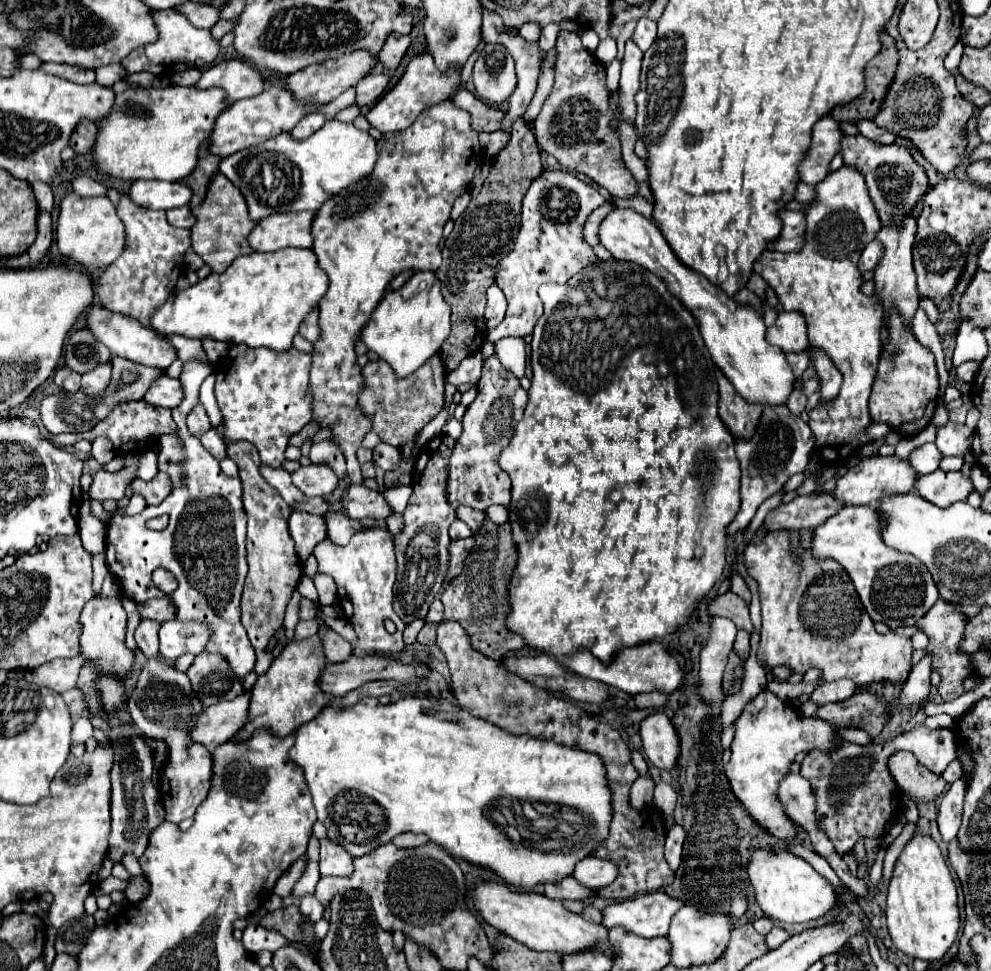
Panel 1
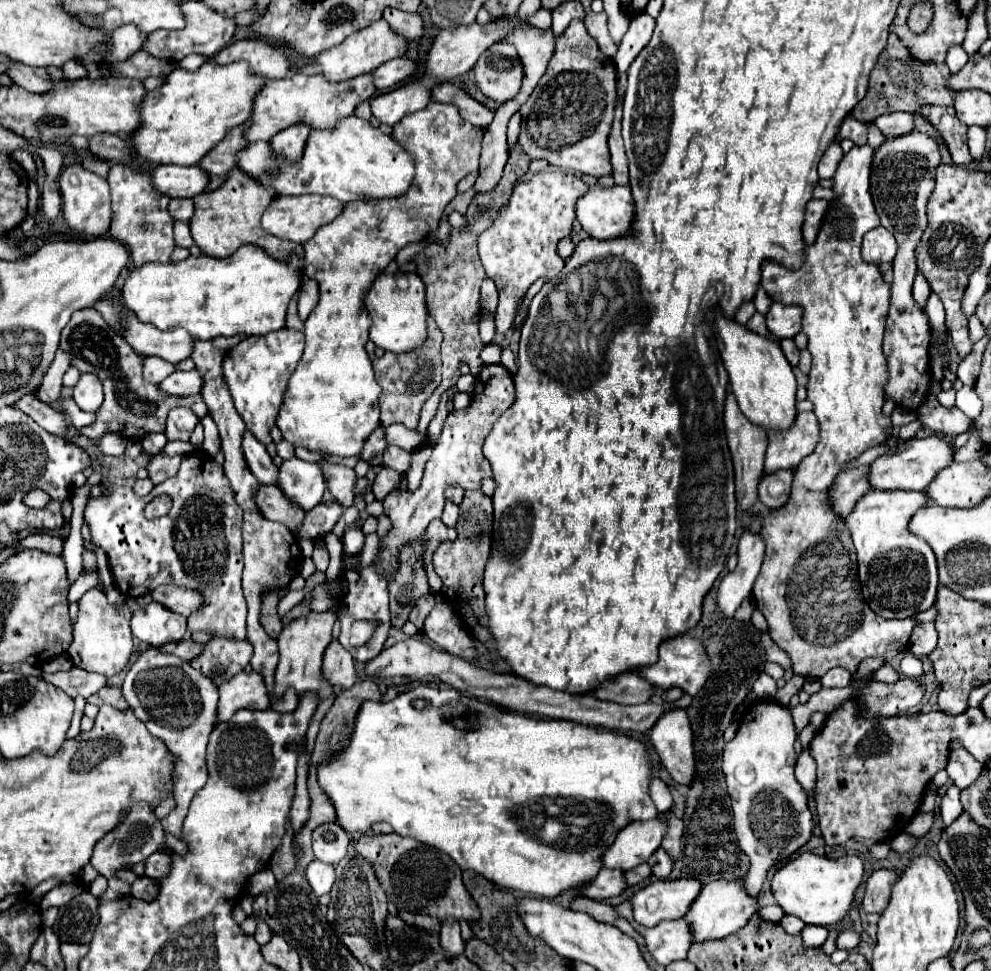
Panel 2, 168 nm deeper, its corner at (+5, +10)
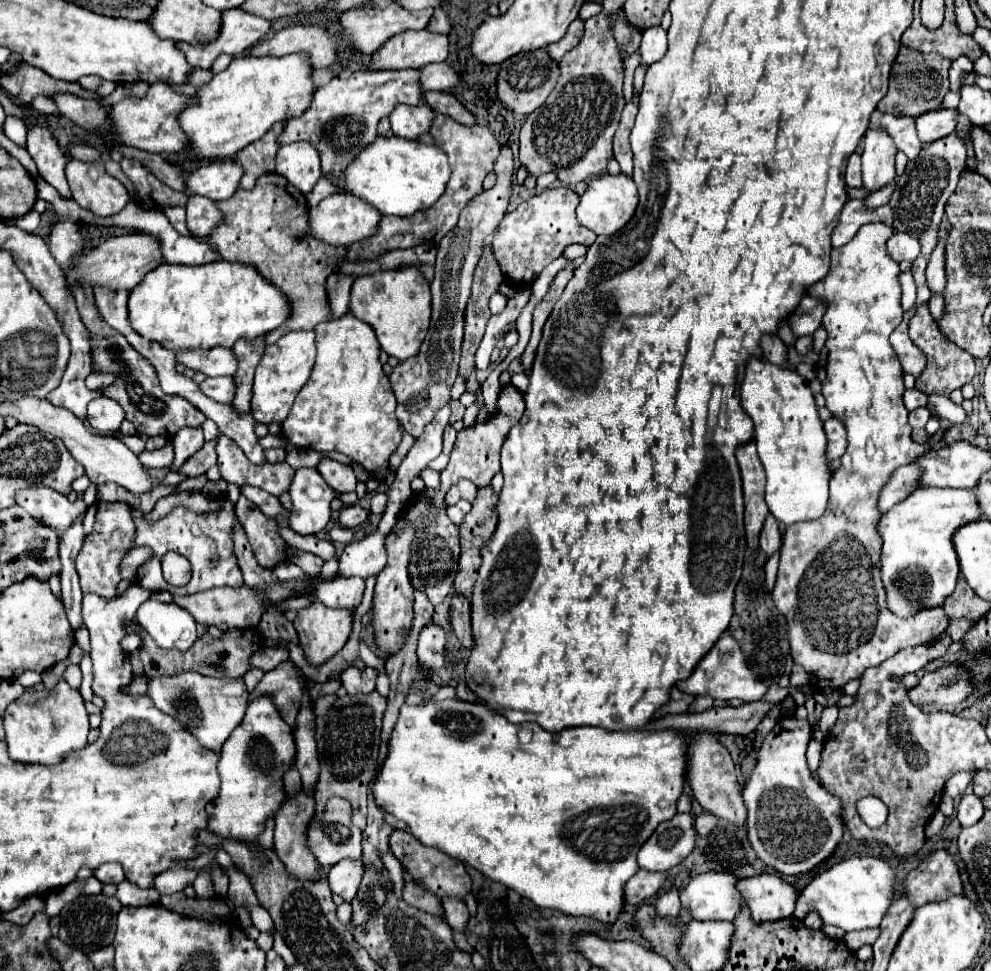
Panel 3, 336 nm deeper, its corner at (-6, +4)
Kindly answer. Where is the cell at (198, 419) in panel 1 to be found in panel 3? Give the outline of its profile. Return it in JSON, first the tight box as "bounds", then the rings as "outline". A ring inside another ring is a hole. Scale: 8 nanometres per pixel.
{"bounds":[169,426,203,472],"outline":[[[185,426],[185,430],[179,430],[171,444],[173,444],[173,450],[175,450],[175,458],[173,458],[173,464],[169,466],[171,472],[179,472],[179,468],[187,462],[187,458],[191,458],[201,446],[203,446],[203,430],[201,428],[191,428],[191,426]]]}

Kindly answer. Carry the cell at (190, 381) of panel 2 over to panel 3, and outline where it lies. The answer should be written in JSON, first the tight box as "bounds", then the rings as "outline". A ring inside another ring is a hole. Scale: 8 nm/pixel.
{"bounds":[201,376,237,404],"outline":[[[217,376],[217,378],[207,378],[207,380],[201,384],[201,392],[203,392],[205,396],[217,400],[217,402],[233,404],[237,386],[235,386],[233,376]]]}

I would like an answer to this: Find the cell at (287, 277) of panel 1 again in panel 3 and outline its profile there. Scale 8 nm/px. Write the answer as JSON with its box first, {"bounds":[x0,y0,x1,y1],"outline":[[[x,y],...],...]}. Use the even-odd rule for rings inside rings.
{"bounds":[129,262,289,352],"outline":[[[211,262],[203,266],[181,266],[181,264],[165,264],[157,270],[149,272],[145,276],[145,282],[129,292],[129,324],[131,328],[151,340],[159,342],[163,348],[169,348],[173,352],[183,350],[209,350],[215,346],[231,348],[239,338],[259,338],[267,332],[279,328],[285,318],[289,316],[289,304],[285,302],[285,296],[275,290],[269,282],[265,282],[257,270],[251,266],[241,266],[233,262]]]}

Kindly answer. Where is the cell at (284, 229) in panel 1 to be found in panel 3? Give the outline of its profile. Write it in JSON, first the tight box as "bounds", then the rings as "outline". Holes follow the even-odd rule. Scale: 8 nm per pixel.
{"bounds":[309,192,383,246],"outline":[[[347,192],[331,194],[325,200],[321,200],[319,206],[309,210],[309,226],[311,226],[313,236],[333,246],[347,246],[363,238],[369,238],[371,234],[375,234],[381,218],[383,214],[377,212],[369,202],[355,198],[353,194],[347,194]]]}

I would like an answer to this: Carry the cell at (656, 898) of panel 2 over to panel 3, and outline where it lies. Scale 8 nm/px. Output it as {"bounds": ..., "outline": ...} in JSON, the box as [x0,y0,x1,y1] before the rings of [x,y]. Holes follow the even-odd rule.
{"bounds":[679,872,741,920],"outline":[[[731,872],[699,874],[679,890],[679,896],[693,920],[735,920],[741,910],[737,876]]]}

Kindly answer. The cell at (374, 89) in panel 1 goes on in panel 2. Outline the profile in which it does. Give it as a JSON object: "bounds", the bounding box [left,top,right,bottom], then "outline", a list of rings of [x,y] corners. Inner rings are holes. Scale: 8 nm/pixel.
{"bounds":[372,58,416,92],"outline":[[[394,58],[384,62],[382,66],[378,66],[376,70],[372,70],[372,78],[374,78],[374,86],[376,90],[384,92],[390,90],[398,84],[402,84],[404,80],[408,80],[416,70],[416,64],[408,58]]]}

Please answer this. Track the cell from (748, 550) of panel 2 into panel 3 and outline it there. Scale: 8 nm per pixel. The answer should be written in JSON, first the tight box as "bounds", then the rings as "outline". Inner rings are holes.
{"bounds":[759,514,781,556],"outline":[[[769,514],[765,524],[763,524],[759,546],[767,556],[771,556],[775,550],[781,548],[781,526],[773,514]]]}

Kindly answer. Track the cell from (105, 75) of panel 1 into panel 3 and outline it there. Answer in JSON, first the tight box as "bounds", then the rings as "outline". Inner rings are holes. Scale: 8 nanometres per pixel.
{"bounds":[189,68,213,88],"outline":[[[195,68],[195,70],[193,70],[193,74],[189,76],[189,84],[193,84],[193,86],[201,88],[201,86],[209,84],[209,80],[211,80],[211,78],[213,78],[213,74],[211,74],[209,70],[201,70],[201,68]]]}

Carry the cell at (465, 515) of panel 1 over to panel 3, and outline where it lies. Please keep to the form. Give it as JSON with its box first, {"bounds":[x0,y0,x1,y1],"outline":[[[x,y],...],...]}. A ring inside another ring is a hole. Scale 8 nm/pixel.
{"bounds":[457,480,477,502],"outline":[[[459,480],[457,486],[459,486],[459,492],[461,492],[461,498],[463,498],[463,500],[467,500],[467,502],[473,502],[473,500],[475,500],[477,486],[475,486],[473,482],[469,482],[469,480]]]}

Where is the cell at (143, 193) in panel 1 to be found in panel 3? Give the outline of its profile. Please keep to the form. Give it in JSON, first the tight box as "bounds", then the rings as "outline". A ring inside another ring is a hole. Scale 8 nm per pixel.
{"bounds":[187,160,243,202],"outline":[[[235,160],[209,162],[187,176],[187,190],[189,194],[201,194],[215,202],[227,200],[239,188],[241,176],[243,168]]]}

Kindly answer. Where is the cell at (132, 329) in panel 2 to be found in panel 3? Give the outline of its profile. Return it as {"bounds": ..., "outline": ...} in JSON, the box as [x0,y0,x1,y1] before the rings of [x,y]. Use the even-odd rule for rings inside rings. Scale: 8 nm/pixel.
{"bounds":[177,348,237,376],"outline":[[[225,348],[187,350],[185,354],[177,354],[177,362],[183,362],[195,372],[203,372],[205,376],[235,376],[237,372],[237,358],[233,350]]]}

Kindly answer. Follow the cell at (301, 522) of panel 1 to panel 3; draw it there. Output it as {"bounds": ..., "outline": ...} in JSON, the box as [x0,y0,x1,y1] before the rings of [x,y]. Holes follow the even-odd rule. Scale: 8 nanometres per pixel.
{"bounds":[339,504,369,528],"outline":[[[353,504],[353,506],[347,506],[341,510],[339,514],[339,522],[343,528],[355,528],[359,524],[363,524],[369,516],[369,510],[365,510],[361,504]]]}

